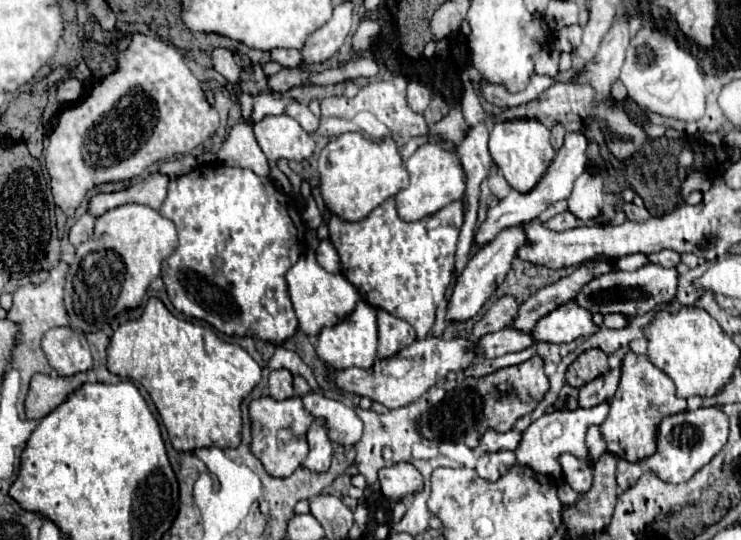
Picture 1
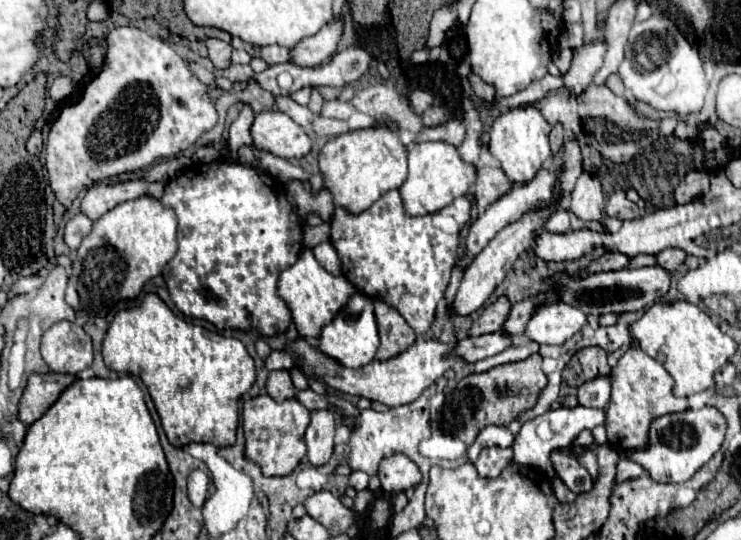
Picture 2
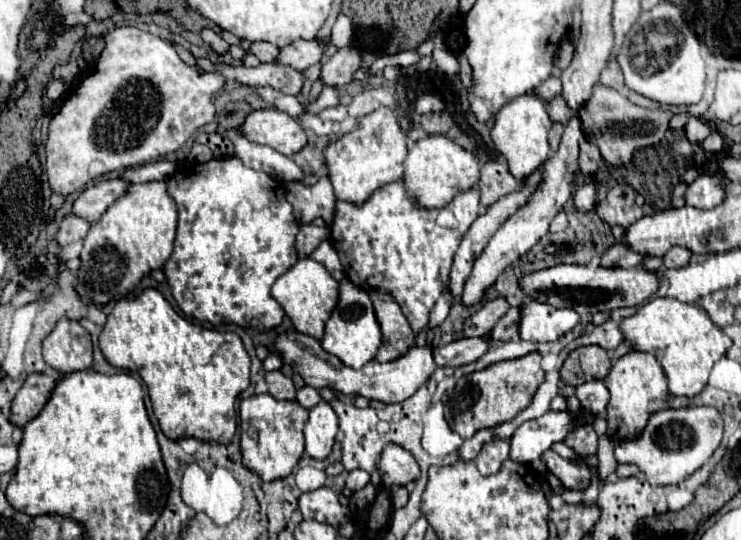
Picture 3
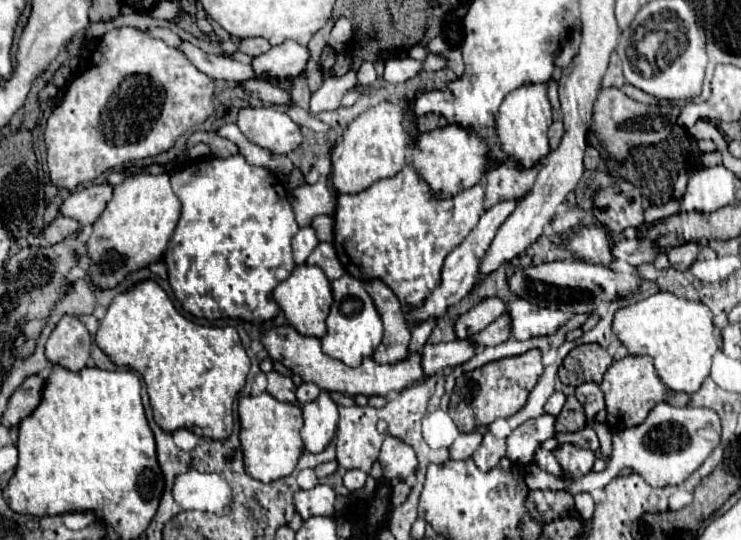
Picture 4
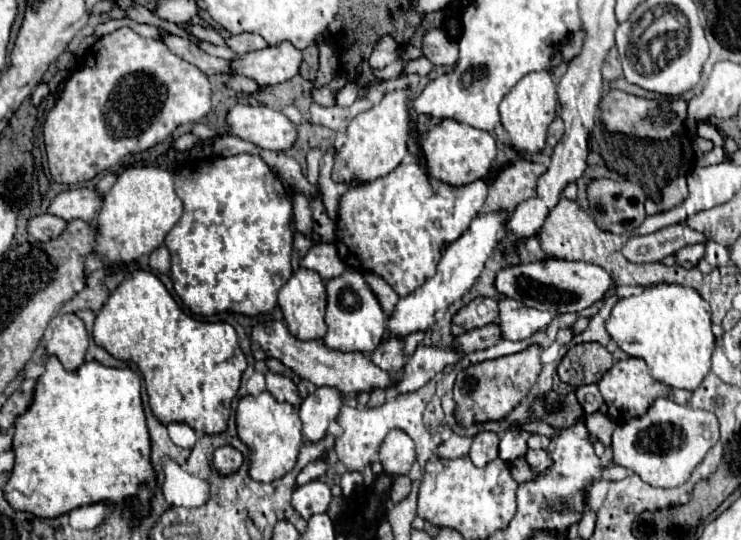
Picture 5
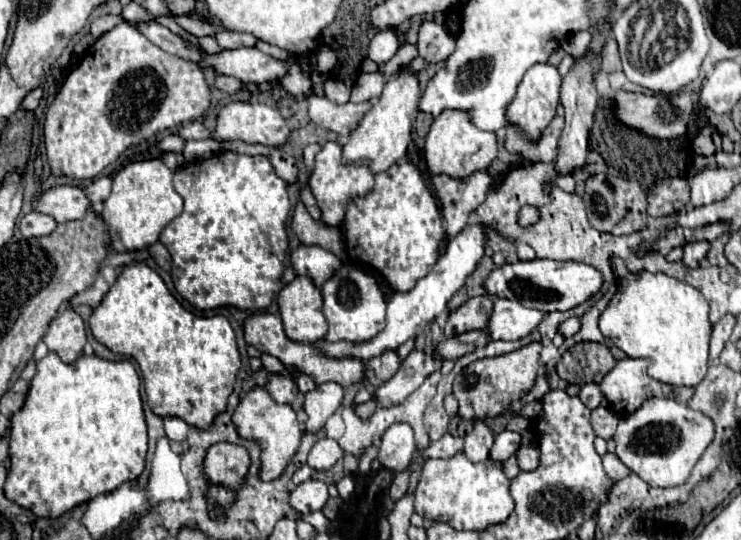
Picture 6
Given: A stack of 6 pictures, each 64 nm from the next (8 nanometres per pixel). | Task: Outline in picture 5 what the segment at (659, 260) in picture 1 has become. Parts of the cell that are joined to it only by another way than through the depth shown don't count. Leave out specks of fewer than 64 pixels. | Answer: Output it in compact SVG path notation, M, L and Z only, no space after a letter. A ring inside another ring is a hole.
M688 244L684 248L680 248L674 256L676 256L676 264L690 270L698 264L698 260L702 258L704 254L704 244Z

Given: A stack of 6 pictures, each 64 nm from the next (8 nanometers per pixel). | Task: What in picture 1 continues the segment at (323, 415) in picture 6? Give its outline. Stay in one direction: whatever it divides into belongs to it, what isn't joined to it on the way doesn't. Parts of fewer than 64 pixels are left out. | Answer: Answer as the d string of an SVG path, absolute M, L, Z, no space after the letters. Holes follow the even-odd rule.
M314 420L314 424L308 430L308 444L310 444L310 452L304 460L304 468L314 472L314 474L322 474L330 468L330 458L332 458L332 444L328 442L328 434L324 430L324 424L320 420Z

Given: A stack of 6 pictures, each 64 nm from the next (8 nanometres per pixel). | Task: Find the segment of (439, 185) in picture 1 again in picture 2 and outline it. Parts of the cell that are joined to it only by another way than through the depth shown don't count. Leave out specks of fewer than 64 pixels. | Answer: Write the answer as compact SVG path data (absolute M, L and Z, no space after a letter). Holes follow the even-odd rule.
M422 142L408 152L408 178L400 188L402 204L408 216L426 216L442 210L458 196L464 196L476 182L474 166L466 164L458 150L446 142Z

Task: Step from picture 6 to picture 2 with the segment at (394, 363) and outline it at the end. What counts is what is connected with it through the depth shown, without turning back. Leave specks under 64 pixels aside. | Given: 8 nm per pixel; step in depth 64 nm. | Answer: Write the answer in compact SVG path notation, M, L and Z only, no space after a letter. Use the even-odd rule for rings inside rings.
M374 300L374 310L380 332L380 348L376 352L376 358L388 360L404 352L416 340L416 334L406 324L406 320L394 308L386 306L382 300Z

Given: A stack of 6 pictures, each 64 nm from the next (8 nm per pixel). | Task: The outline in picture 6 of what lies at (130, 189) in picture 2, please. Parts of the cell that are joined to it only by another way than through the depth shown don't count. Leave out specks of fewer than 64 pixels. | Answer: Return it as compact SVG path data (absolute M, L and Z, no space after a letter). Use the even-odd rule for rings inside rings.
M58 186L40 194L34 202L34 210L56 218L56 222L70 222L84 218L88 210L92 210L90 198L84 194L82 188L76 186Z

